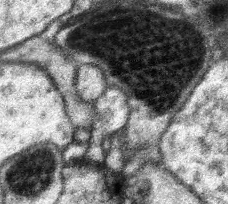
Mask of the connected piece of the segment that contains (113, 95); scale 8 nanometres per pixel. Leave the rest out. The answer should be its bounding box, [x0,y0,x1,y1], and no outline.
[83,86,130,166]

